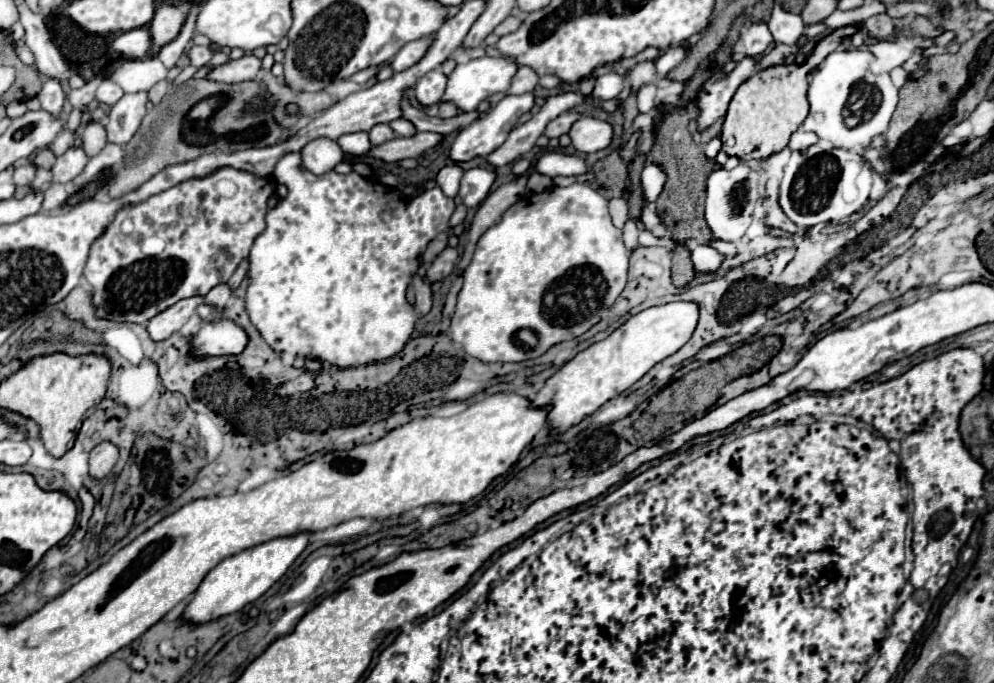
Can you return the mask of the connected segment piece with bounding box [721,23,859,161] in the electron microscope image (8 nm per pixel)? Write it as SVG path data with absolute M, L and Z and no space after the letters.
M857 23L833 29L827 37L823 37L815 45L809 59L803 65L775 65L749 77L737 89L737 93L729 103L723 131L721 131L723 151L741 161L747 161L747 159L767 159L769 155L787 147L791 133L797 131L797 127L805 121L809 111L807 73L811 73L811 69L827 57L829 49L835 51L847 37L853 37L857 31L859 31Z

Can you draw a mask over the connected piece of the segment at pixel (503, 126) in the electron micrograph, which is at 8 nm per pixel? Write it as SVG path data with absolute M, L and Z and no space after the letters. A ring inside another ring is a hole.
M523 93L523 95L503 95L487 113L483 113L477 121L473 121L469 127L461 129L453 147L451 147L451 159L455 163L469 161L473 157L485 157L491 151L495 151L509 135L509 131L517 125L519 117L529 113L531 107L535 105L535 95L533 93Z

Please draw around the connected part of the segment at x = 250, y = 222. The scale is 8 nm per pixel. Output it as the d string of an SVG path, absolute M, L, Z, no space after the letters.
M223 167L217 175L189 179L163 193L149 197L145 203L125 207L105 229L89 251L85 281L93 289L97 315L123 323L147 323L173 303L193 295L207 295L215 285L227 283L237 265L249 255L253 239L265 229L267 199L275 191L275 179L257 179L247 171Z

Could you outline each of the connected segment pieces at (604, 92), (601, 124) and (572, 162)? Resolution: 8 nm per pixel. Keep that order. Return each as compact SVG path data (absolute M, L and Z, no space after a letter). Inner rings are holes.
M607 73L607 75L601 75L597 77L595 81L595 89L593 89L593 97L599 97L599 99L613 99L621 93L623 89L623 83L625 79L617 73Z
M583 117L571 125L569 137L571 137L571 145L579 153L595 153L595 151L605 149L611 143L613 129L609 123L601 119Z
M545 153L537 165L535 165L537 173L549 175L549 177L557 177L557 175L583 175L587 171L585 161L579 155L567 155L567 153Z

